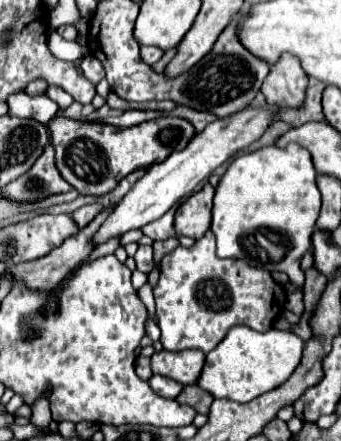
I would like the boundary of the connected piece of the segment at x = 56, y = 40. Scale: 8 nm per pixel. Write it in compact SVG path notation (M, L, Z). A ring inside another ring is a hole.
M52 30L48 36L48 47L57 60L74 62L77 58L81 58L85 52L83 46L79 46L77 42L67 42L55 30Z

